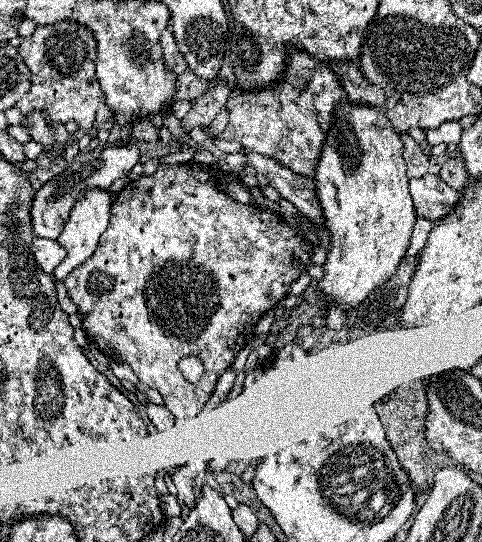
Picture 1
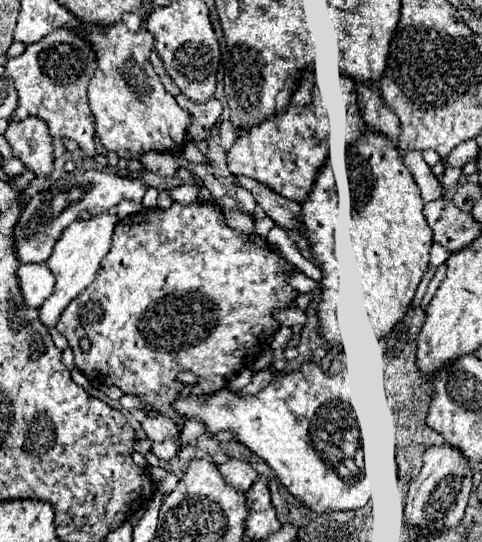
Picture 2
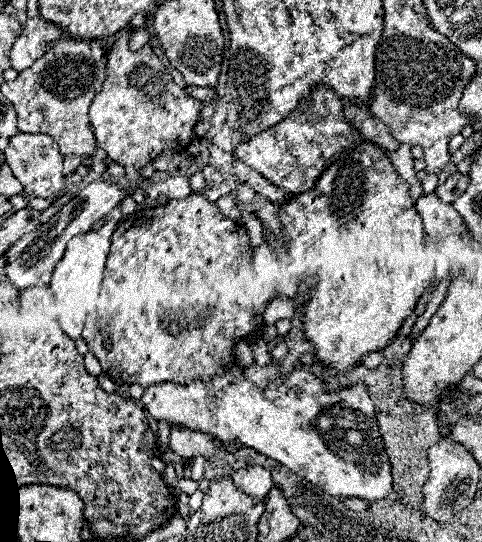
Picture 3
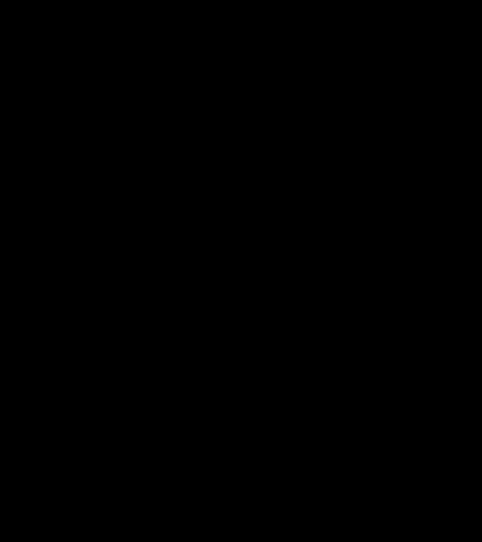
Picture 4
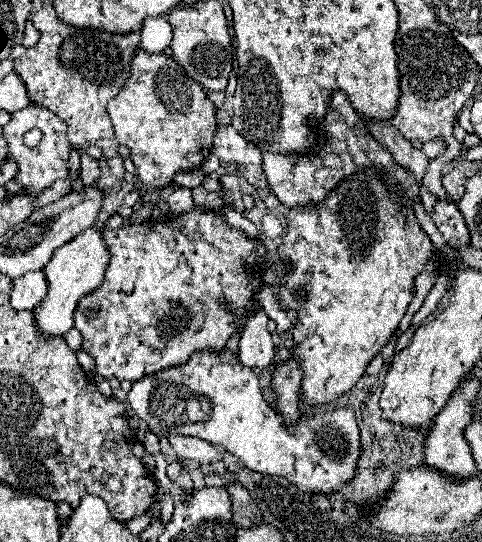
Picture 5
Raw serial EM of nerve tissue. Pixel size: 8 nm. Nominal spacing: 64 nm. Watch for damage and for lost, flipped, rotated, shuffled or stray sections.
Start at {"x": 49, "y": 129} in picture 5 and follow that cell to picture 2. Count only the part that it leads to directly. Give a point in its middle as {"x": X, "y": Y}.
{"x": 31, "y": 140}

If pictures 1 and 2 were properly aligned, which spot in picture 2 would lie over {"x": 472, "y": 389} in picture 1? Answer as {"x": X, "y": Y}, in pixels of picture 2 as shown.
{"x": 472, "y": 367}

